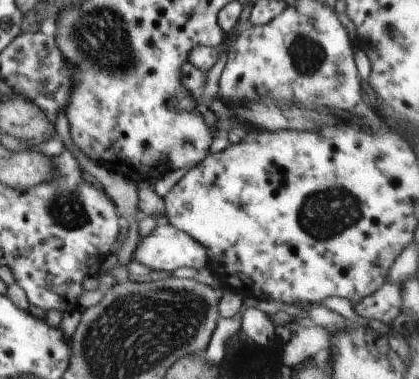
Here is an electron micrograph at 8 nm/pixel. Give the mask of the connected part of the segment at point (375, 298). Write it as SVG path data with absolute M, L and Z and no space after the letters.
M385 282L379 290L353 306L354 311L367 320L379 320L393 330L391 326L402 312L402 288L403 286Z

